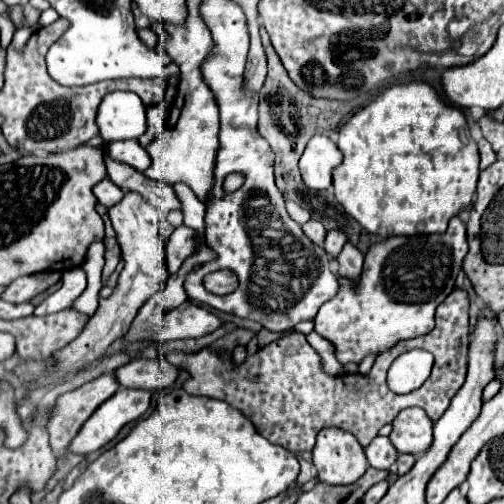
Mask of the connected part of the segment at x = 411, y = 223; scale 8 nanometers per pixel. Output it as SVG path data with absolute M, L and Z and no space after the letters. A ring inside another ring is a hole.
M409 82L409 84L399 84L391 86L385 90L379 98L375 98L371 104L361 108L347 124L341 126L339 130L339 150L343 152L343 162L333 170L333 188L335 188L335 198L339 204L345 208L345 212L355 218L367 232L379 236L379 238L391 238L391 236L415 236L415 234L443 234L447 230L447 224L453 216L461 212L461 208L469 206L475 196L477 180L479 180L479 152L477 152L477 142L469 134L469 126L465 120L465 114L457 106L447 106L437 92L423 82Z

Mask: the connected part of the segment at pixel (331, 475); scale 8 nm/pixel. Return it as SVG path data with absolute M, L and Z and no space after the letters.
M323 428L319 432L313 448L313 464L319 470L319 480L325 484L351 484L369 466L359 440L339 428Z

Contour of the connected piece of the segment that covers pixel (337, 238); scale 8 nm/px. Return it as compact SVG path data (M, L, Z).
M331 230L331 232L327 232L327 238L325 238L325 246L323 248L329 252L331 258L337 258L339 252L343 250L345 242L347 242L347 238L345 238L345 234L341 230Z

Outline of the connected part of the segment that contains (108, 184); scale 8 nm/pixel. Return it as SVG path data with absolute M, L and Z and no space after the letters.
M103 178L103 180L93 188L93 192L95 192L97 200L99 200L103 206L107 206L107 208L115 206L117 200L125 196L125 192L123 192L119 186L115 186L109 178Z

